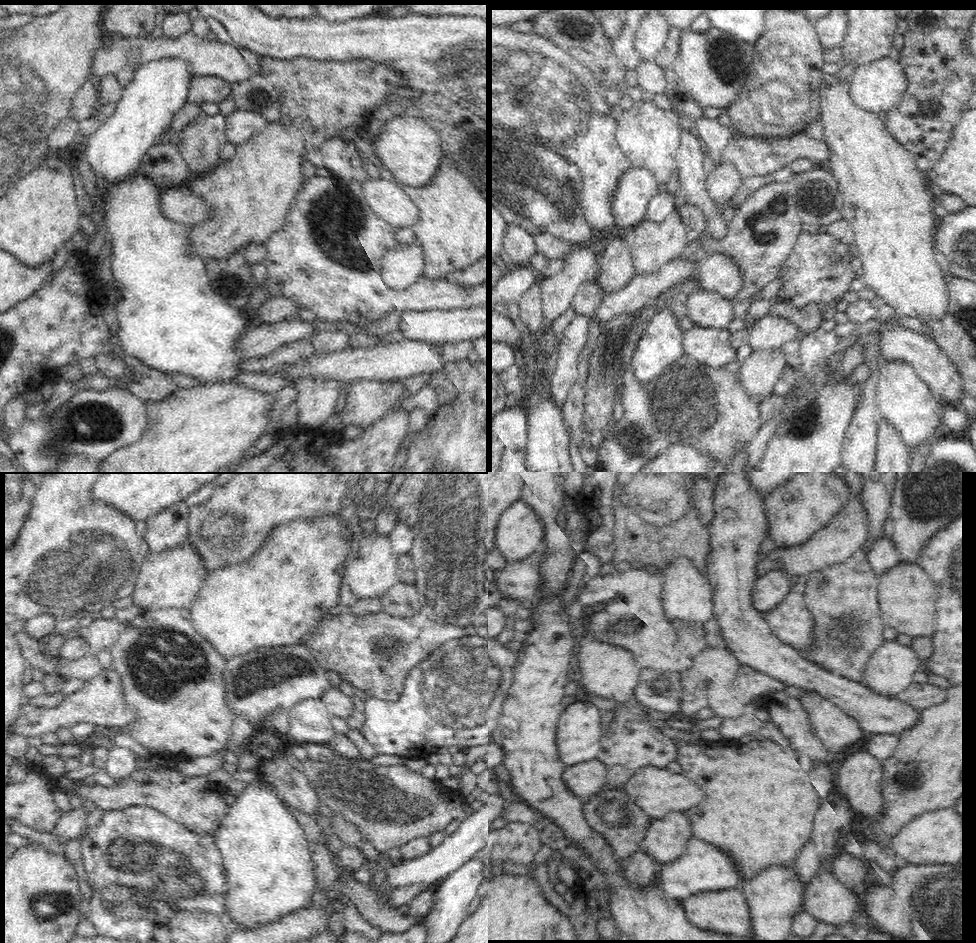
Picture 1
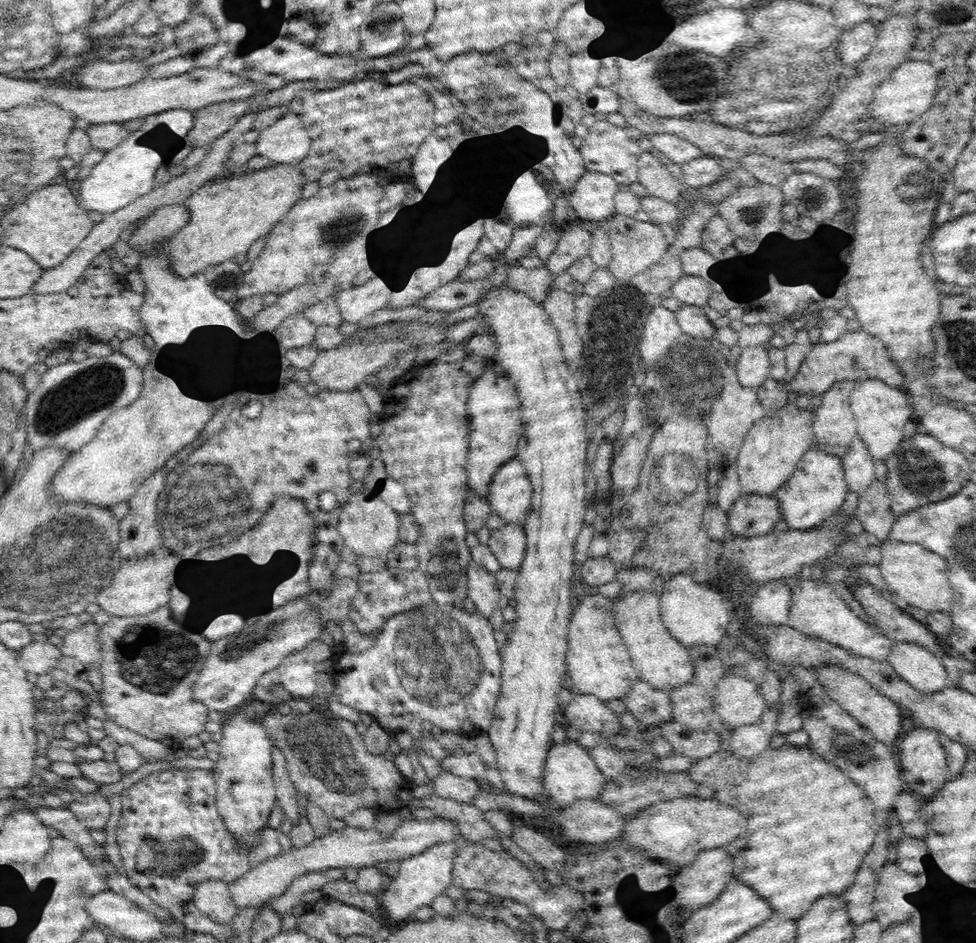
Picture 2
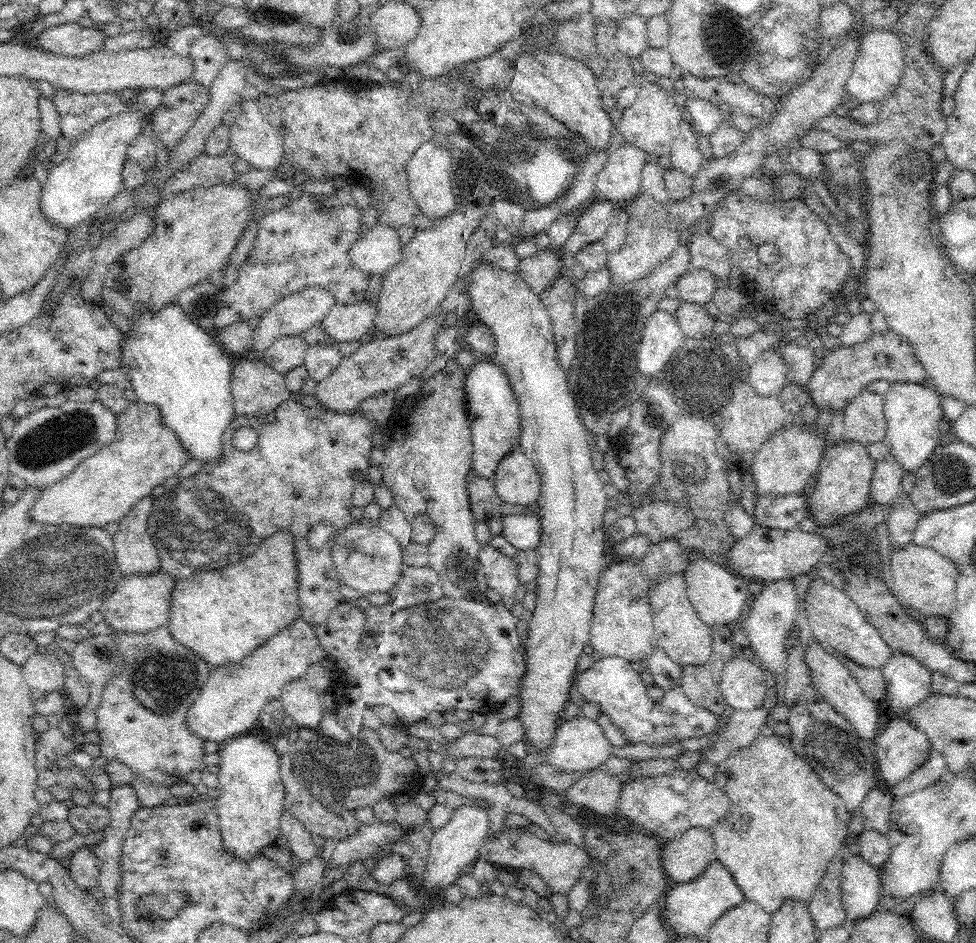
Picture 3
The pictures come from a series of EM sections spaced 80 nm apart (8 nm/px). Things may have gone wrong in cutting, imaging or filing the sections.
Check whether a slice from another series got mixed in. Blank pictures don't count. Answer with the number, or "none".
none

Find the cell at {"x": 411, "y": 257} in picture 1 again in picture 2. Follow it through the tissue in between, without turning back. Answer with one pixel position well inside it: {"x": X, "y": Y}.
{"x": 357, "y": 304}

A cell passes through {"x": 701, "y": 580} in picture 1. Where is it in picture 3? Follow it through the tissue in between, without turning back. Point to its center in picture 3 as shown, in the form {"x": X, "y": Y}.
{"x": 718, "y": 597}

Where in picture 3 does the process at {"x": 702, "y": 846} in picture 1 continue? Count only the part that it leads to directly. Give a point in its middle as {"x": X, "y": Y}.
{"x": 690, "y": 909}

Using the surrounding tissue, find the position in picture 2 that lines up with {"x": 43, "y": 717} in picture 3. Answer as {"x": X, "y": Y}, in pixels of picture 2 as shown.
{"x": 42, "y": 697}

